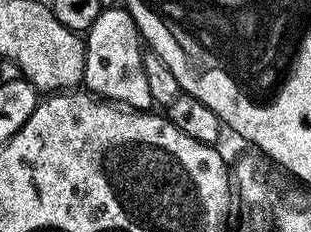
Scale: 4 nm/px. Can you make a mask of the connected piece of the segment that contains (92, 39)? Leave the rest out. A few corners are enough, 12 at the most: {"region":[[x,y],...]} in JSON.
{"region":[[138,31],[85,34],[83,82],[133,110],[152,109]]}

